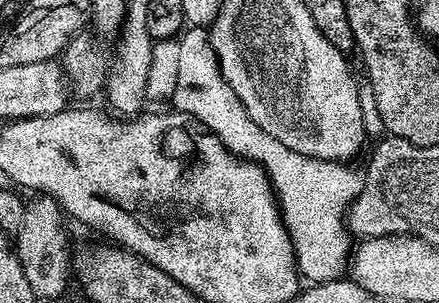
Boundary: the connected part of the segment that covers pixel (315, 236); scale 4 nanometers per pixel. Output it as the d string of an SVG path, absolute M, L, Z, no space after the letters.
M188 27L178 37L178 42L181 51L177 57L177 90L173 90L170 98L174 111L184 112L197 118L210 132L217 134L217 138L221 138L221 142L229 151L253 160L265 169L281 205L283 224L291 236L291 245L295 251L295 262L299 265L300 277L312 285L340 279L348 271L349 257L353 252L353 243L351 244L353 236L347 227L345 217L355 196L361 194L364 173L360 169L358 172L357 169L351 168L355 166L342 160L322 160L316 156L306 156L297 150L289 150L289 146L281 146L281 142L277 142L273 134L265 134L265 130L261 130L261 126L257 126L257 122L249 118L241 98L233 92L233 86L225 82L219 64L215 60L210 31L206 27Z

